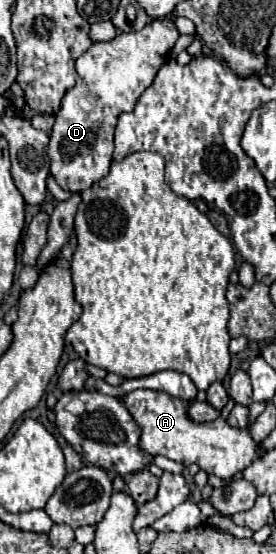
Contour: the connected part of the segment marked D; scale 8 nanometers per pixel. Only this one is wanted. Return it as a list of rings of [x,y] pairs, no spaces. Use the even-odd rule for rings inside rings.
[[[159,18],[151,20],[139,32],[119,34],[111,42],[93,44],[77,58],[79,80],[61,102],[47,150],[47,156],[51,158],[51,174],[63,190],[83,192],[107,176],[113,158],[117,116],[123,110],[135,108],[137,98],[153,84],[157,70],[167,62],[177,38],[179,32],[175,22],[171,18]],[[79,100],[85,100],[85,110],[79,106]]]

